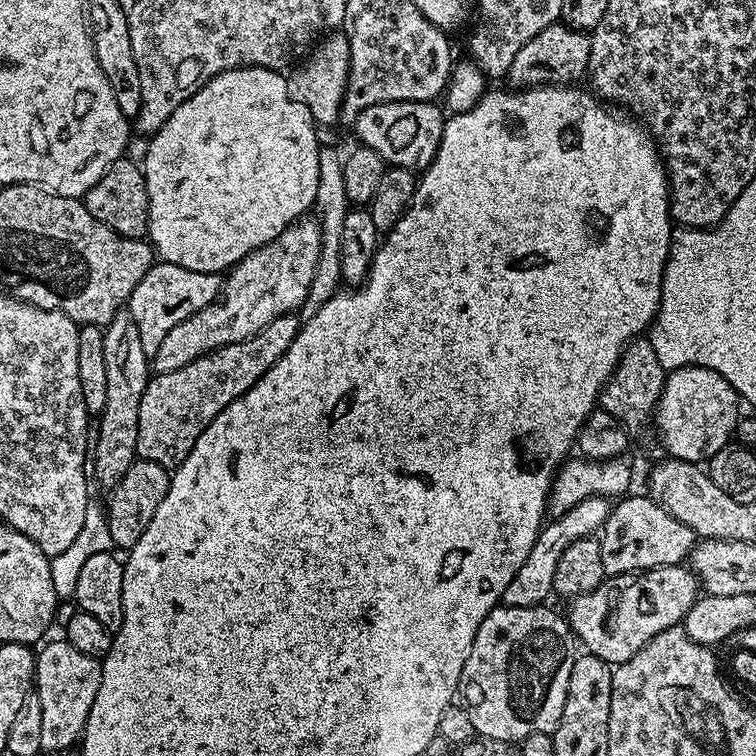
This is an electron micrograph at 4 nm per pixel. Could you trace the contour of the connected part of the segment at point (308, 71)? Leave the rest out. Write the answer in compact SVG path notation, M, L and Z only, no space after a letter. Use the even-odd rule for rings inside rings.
M334 30L321 37L307 56L295 65L287 75L290 98L302 102L321 127L336 124L340 119L341 103L344 101L345 86L348 85L350 46L348 36Z

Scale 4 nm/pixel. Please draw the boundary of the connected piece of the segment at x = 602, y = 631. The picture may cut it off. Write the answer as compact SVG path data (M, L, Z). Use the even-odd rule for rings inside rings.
M671 564L626 576L608 576L594 590L571 597L566 619L572 635L591 655L615 666L634 658L662 630L677 627L697 598L696 573L684 564Z

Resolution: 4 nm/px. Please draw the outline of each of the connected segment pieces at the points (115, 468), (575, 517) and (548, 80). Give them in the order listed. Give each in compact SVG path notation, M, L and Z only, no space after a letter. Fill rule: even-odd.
M126 310L116 313L116 316L104 328L106 342L106 406L98 417L100 429L94 432L94 447L90 452L90 468L94 473L94 480L105 490L116 487L116 483L130 470L130 466L138 459L138 406L142 406L142 394L146 390L150 379L150 357L146 350L142 350L142 338L138 334L138 326L134 326L134 318Z
M591 496L578 502L578 506L574 506L569 512L549 519L540 529L534 550L530 550L530 558L526 558L526 562L522 562L522 570L518 570L514 578L510 578L510 586L506 586L504 591L503 603L510 608L534 608L543 605L547 601L544 599L553 595L554 570L558 566L558 558L562 558L562 550L566 550L566 546L570 546L570 542L578 538L599 533L611 512L609 497Z
M555 22L531 38L514 57L506 75L513 89L542 88L545 84L571 85L588 71L591 35L569 28L563 22Z

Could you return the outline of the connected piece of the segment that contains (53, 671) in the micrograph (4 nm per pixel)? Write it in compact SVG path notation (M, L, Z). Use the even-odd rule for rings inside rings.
M49 639L36 652L34 690L38 694L38 702L42 702L40 751L44 754L64 752L72 743L75 745L83 737L90 706L94 706L94 698L98 698L100 685L101 661L95 656L82 654L82 650L74 650L74 646L70 646L67 639L59 639Z

